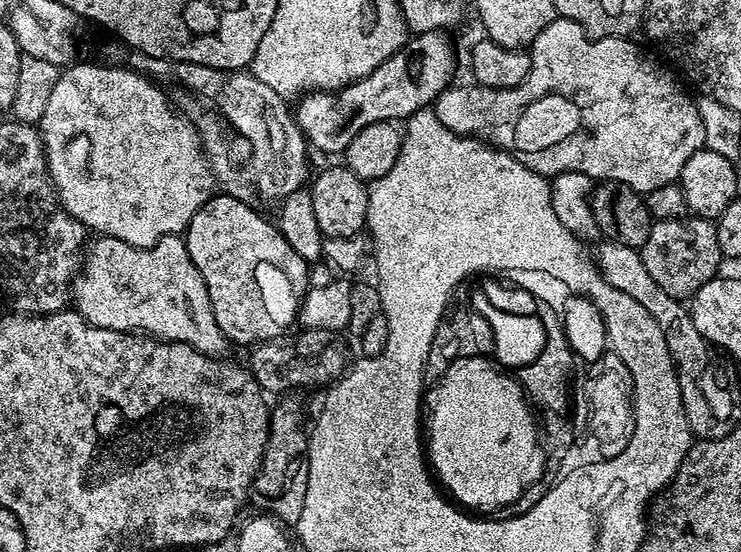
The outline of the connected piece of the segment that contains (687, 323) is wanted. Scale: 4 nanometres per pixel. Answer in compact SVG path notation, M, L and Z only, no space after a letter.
M619 242L611 243L595 245L595 247L597 246L596 252L594 251L596 267L605 282L612 287L617 287L618 290L625 291L632 298L636 298L658 322L662 334L665 335L669 354L678 369L684 417L690 426L693 437L711 437L714 432L712 427L715 426L716 420L712 417L712 408L708 405L703 390L700 389L700 372L704 372L708 368L709 341L705 340L704 335L698 330L698 326L694 326L691 311L676 297L666 294L666 290L662 290L662 286L658 286L658 282L654 282L654 278L650 278L650 270L646 270L639 251Z

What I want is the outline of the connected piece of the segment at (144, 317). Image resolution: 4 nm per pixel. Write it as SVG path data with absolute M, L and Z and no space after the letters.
M103 234L97 235L95 239L93 244L91 241L83 249L82 263L70 285L70 300L75 311L99 328L109 328L115 332L139 330L161 340L189 344L207 356L219 357L223 353L220 351L226 345L226 337L214 318L206 282L188 252L187 243L179 235L163 236L149 248L139 248Z

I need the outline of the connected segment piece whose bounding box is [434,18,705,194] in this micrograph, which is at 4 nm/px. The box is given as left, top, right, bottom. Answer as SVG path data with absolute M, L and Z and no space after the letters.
M557 18L542 30L542 34L538 34L530 55L530 74L526 74L524 81L513 88L487 88L475 82L467 82L461 88L449 86L434 101L437 118L460 136L483 138L501 150L512 150L524 115L540 104L544 117L536 132L536 144L540 148L548 148L552 144L544 156L553 173L583 174L588 178L593 176L599 182L628 184L641 194L679 181L686 158L705 147L704 124L697 101L684 93L683 86L658 61L640 52L632 38L593 38L578 22Z

